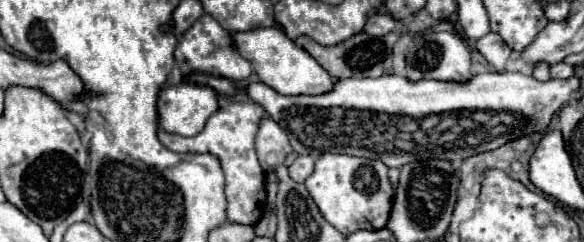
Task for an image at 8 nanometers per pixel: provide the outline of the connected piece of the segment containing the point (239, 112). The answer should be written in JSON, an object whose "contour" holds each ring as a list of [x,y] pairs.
{"contour":[[[232,102],[226,108],[216,110],[210,120],[206,122],[204,130],[196,136],[184,138],[178,134],[168,134],[164,130],[158,130],[158,140],[174,152],[212,152],[218,156],[226,184],[224,194],[226,194],[226,212],[230,222],[240,222],[240,224],[256,224],[260,216],[264,214],[264,198],[266,198],[266,188],[264,188],[264,170],[260,174],[260,164],[256,160],[254,152],[254,138],[256,138],[256,124],[260,118],[264,118],[266,112],[254,104],[254,102]]]}

